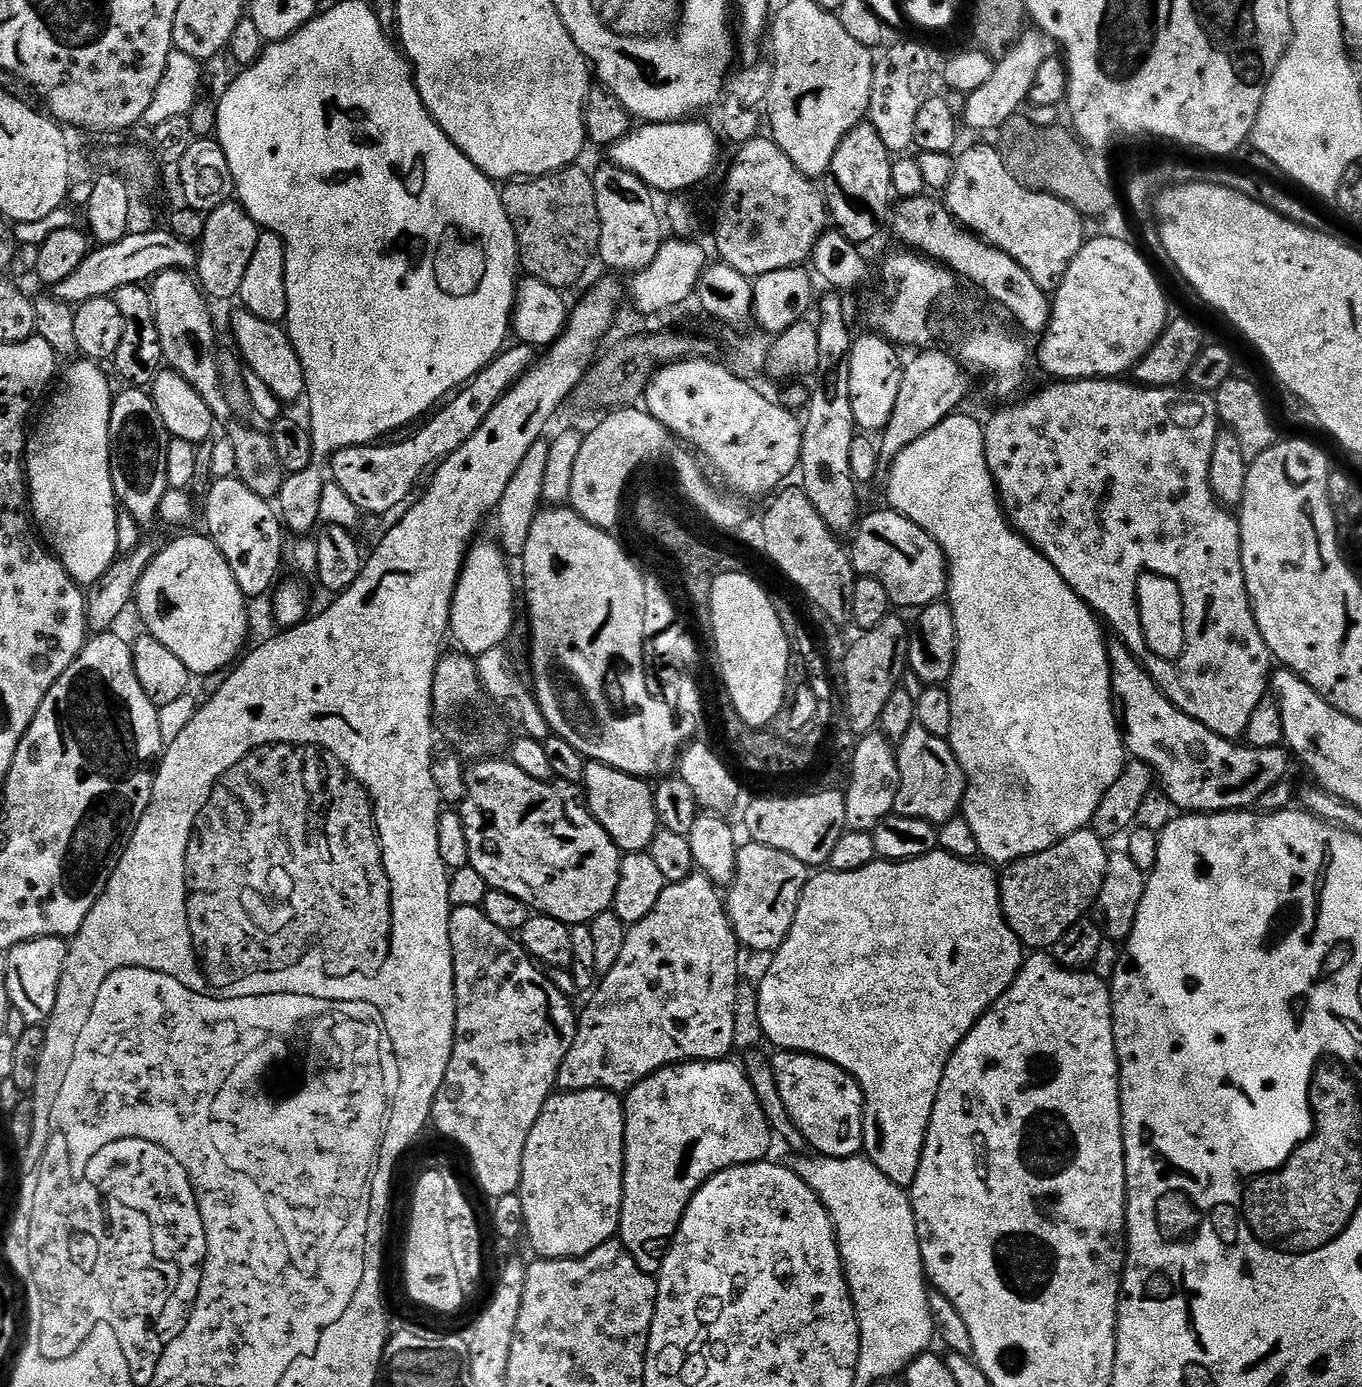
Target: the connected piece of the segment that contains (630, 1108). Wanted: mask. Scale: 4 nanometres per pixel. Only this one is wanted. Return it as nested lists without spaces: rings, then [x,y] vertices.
[[[731,1059],[693,1060],[670,1064],[628,1089],[624,1101],[624,1197],[618,1239],[644,1272],[659,1273],[661,1257],[652,1253],[655,1240],[671,1241],[680,1231],[686,1206],[714,1174],[727,1168],[756,1164],[769,1155],[774,1133],[756,1097],[749,1073]]]

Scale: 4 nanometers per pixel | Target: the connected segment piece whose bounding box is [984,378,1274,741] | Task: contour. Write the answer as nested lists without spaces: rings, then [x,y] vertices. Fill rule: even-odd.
[[[1120,378],[1048,382],[1041,392],[1033,396],[1000,406],[984,424],[988,469],[996,480],[996,492],[1000,496],[1000,505],[1004,508],[1008,523],[1052,563],[1054,570],[1066,578],[1066,582],[1085,600],[1097,617],[1103,618],[1106,624],[1108,619],[1107,627],[1112,627],[1120,635],[1117,637],[1143,664],[1152,681],[1163,690],[1165,698],[1174,702],[1178,710],[1190,714],[1190,718],[1202,722],[1206,730],[1214,730],[1214,734],[1227,740],[1239,741],[1250,726],[1250,714],[1254,714],[1258,702],[1269,695],[1274,661],[1272,651],[1262,638],[1262,630],[1258,630],[1258,622],[1252,613],[1252,599],[1246,590],[1239,519],[1233,513],[1232,516],[1228,513],[1231,511],[1217,500],[1210,486],[1210,458],[1214,454],[1216,435],[1222,431],[1220,416],[1216,413],[1216,397],[1211,392],[1197,392],[1188,386],[1146,388],[1135,382],[1124,382]],[[1164,580],[1176,584],[1180,591],[1181,605],[1172,604],[1170,593],[1160,593],[1164,588]]]

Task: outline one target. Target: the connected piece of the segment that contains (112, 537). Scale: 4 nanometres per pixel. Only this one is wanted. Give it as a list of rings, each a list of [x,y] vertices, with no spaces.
[[[76,358],[65,372],[63,369],[58,387],[51,393],[52,401],[51,396],[47,401],[49,404],[44,417],[37,422],[36,429],[34,424],[27,437],[23,458],[31,519],[45,545],[81,586],[95,586],[98,578],[102,578],[102,574],[110,570],[118,555],[118,501],[112,481],[110,446],[110,414],[114,387],[112,388],[107,374],[100,368],[103,367],[97,361]]]

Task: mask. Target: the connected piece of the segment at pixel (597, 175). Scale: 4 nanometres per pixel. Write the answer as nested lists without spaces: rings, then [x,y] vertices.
[[[605,162],[592,176],[594,194],[598,202],[598,218],[602,226],[600,235],[599,263],[613,268],[616,272],[635,274],[641,272],[658,254],[661,244],[666,239],[666,232],[660,229],[662,212],[656,209],[657,197],[652,189],[647,188],[630,170]]]

